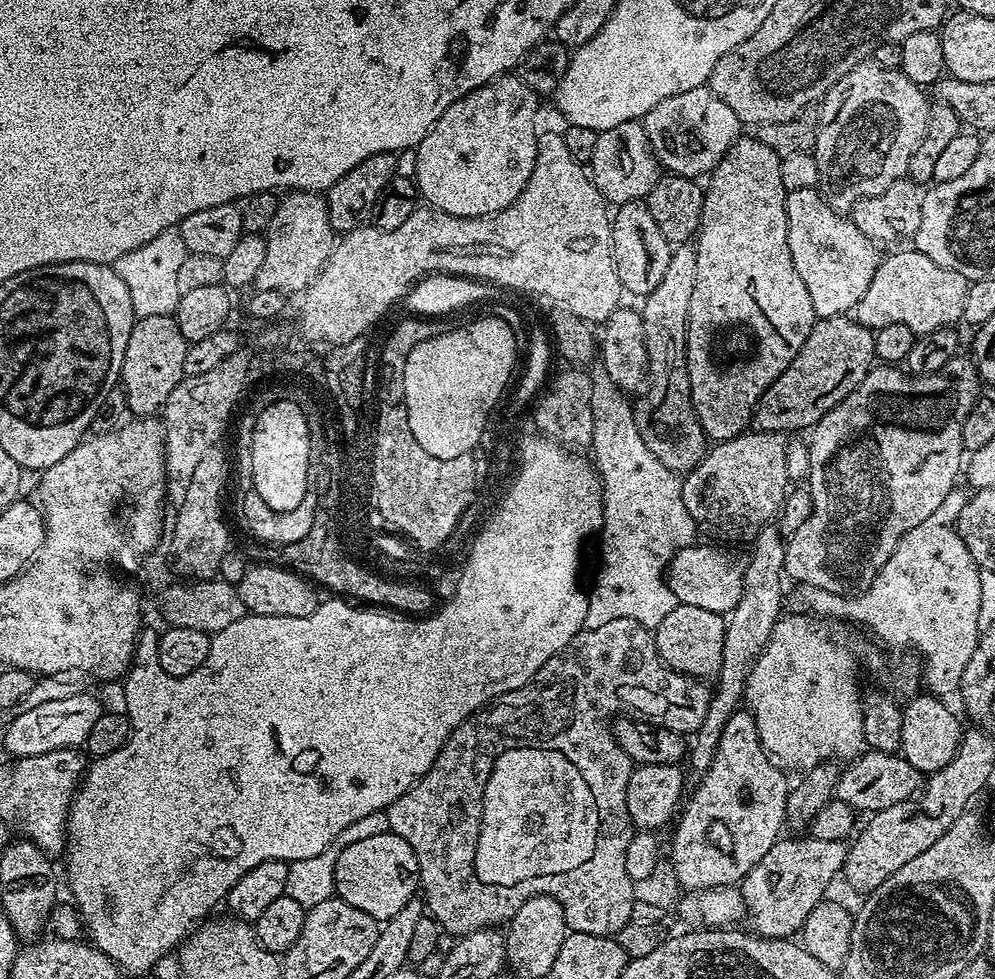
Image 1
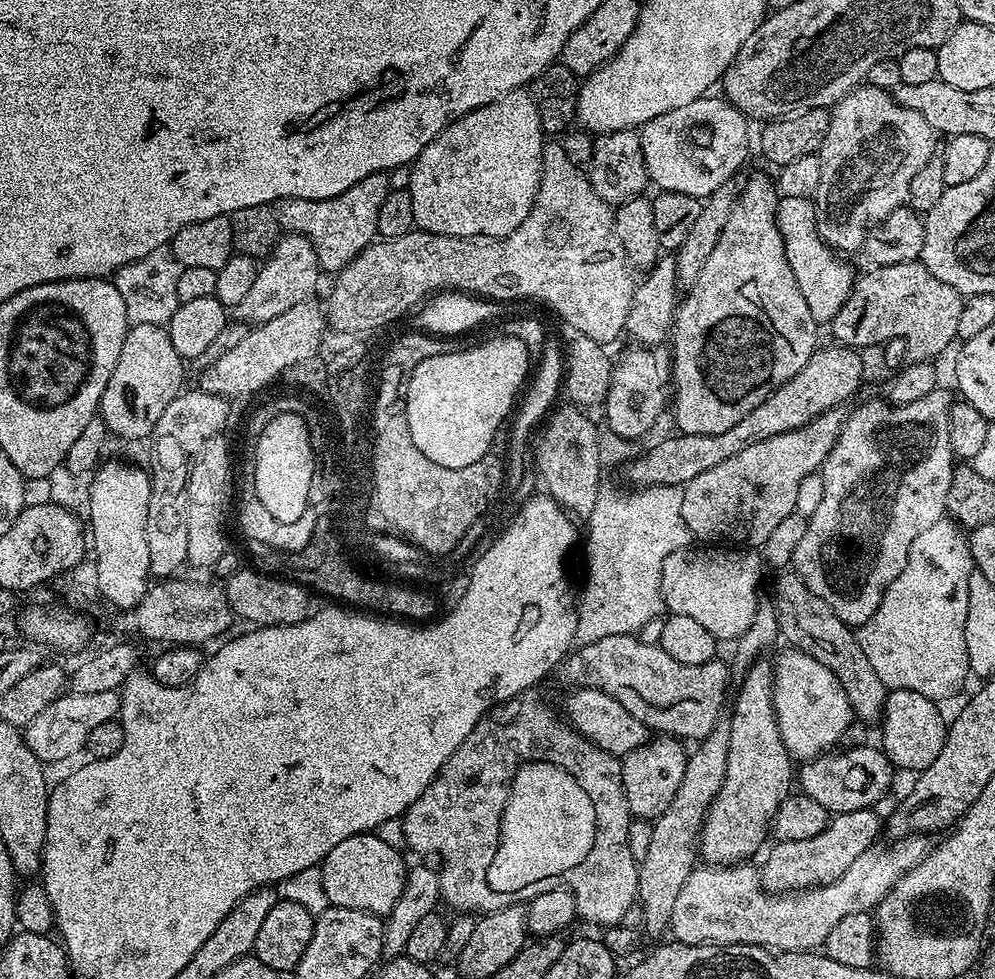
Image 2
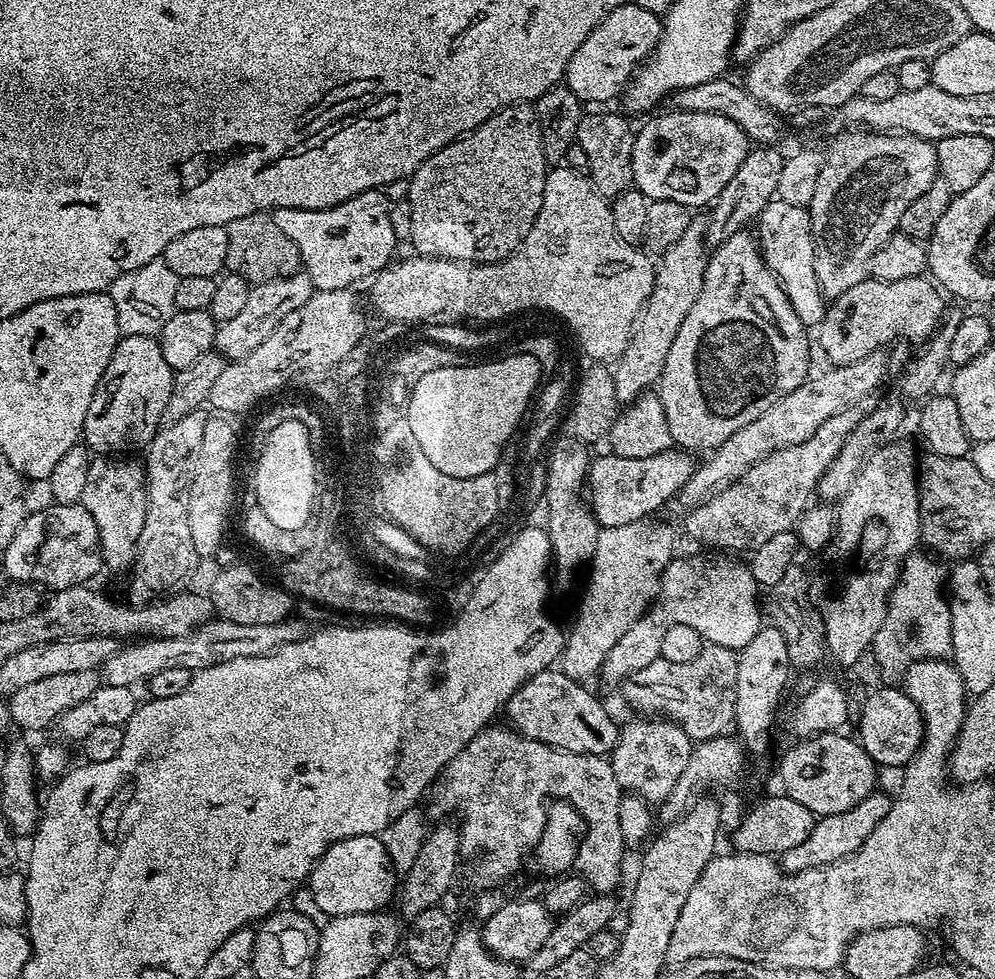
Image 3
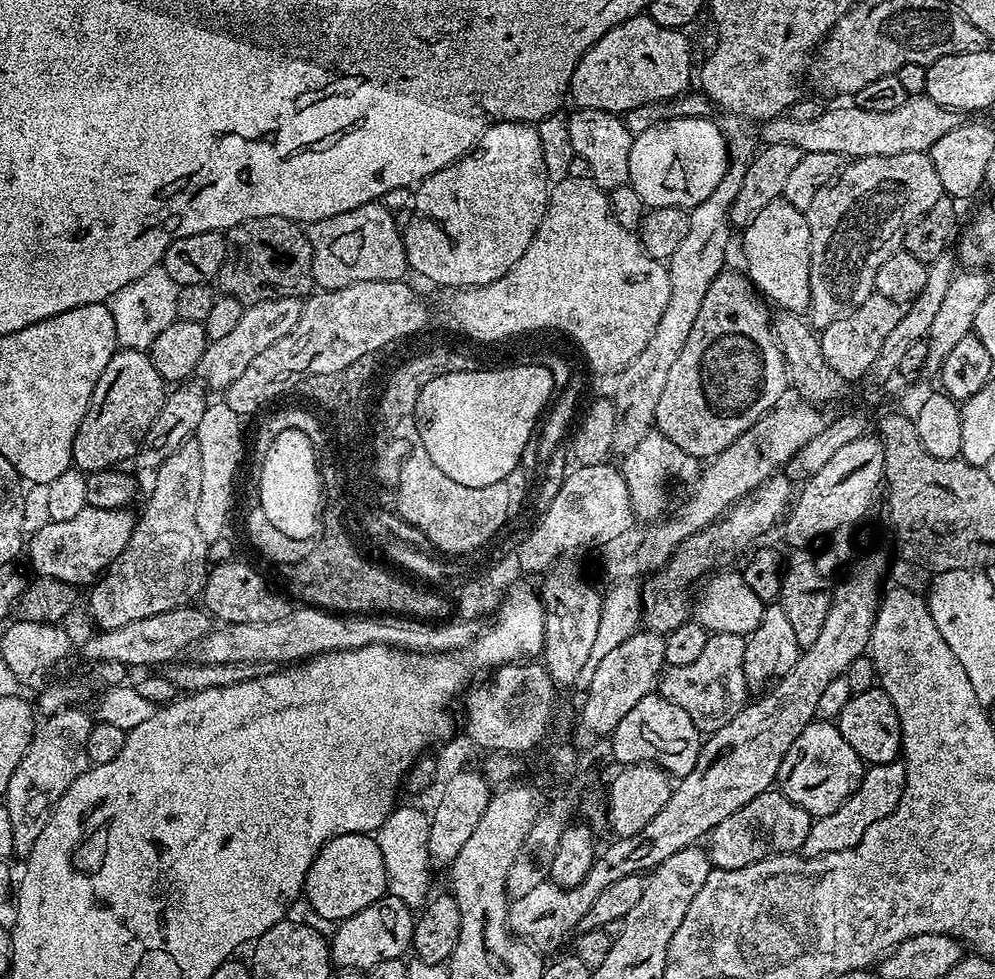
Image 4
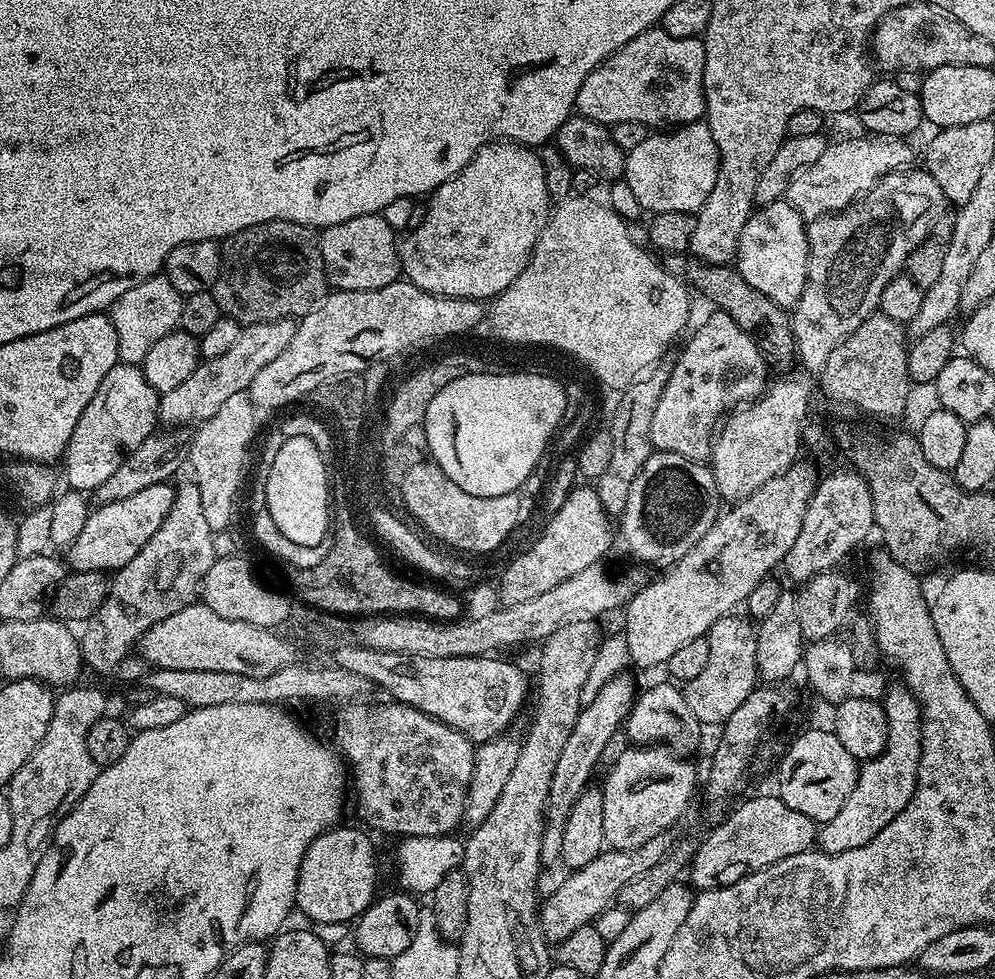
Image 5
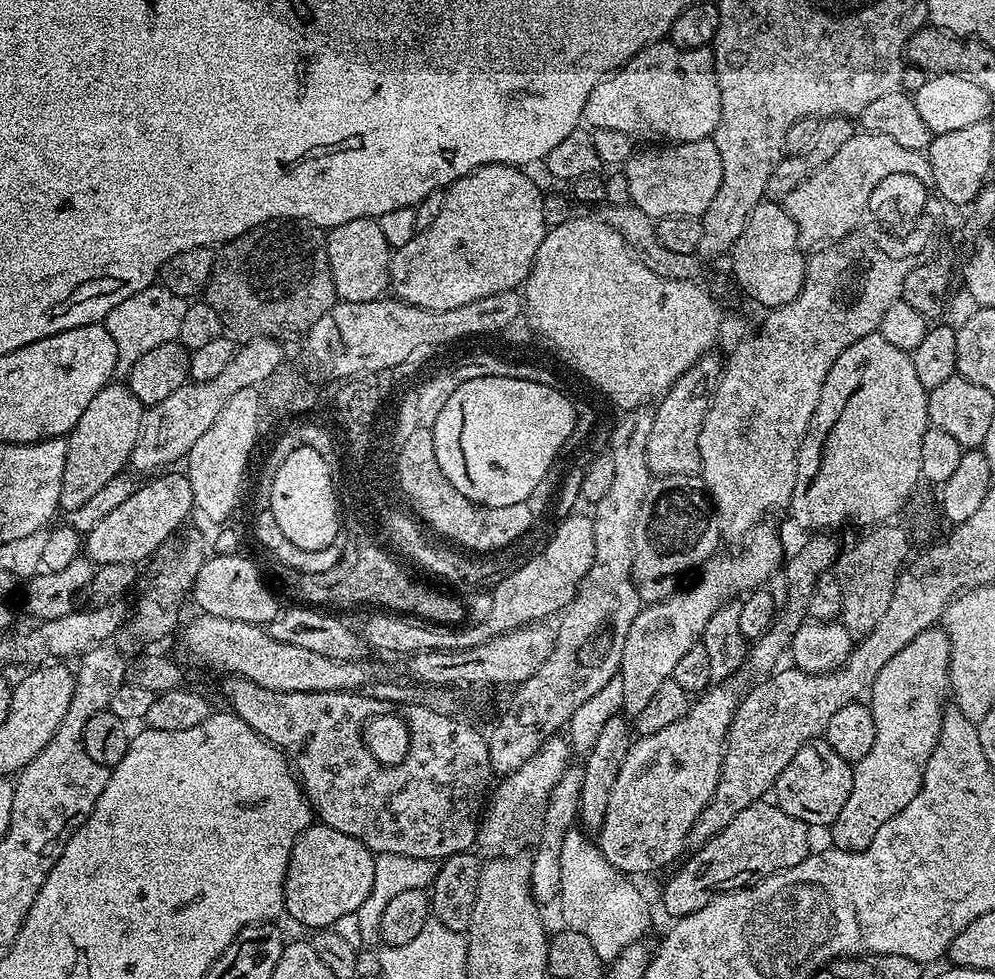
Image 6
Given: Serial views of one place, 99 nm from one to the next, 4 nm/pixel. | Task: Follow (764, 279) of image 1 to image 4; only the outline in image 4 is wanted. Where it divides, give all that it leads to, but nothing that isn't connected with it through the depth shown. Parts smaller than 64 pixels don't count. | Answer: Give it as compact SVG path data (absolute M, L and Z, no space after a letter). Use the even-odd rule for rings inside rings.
M725 270L710 282L710 290L706 290L706 298L702 298L702 310L698 310L698 318L694 318L694 327L690 329L690 338L686 338L686 346L682 346L674 366L670 366L662 398L658 398L654 425L655 431L674 442L674 446L686 450L686 454L697 458L716 457L748 427L754 426L761 415L785 399L784 391L790 388L788 366L767 307L743 271Z

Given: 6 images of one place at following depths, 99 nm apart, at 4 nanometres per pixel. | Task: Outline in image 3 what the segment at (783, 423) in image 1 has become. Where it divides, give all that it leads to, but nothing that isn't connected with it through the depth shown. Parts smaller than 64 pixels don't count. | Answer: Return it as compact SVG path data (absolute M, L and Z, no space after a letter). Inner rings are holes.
M679 446L650 454L650 458L622 458L605 454L591 461L586 481L586 499L596 520L605 528L632 524L656 512L683 490L697 468L693 453Z

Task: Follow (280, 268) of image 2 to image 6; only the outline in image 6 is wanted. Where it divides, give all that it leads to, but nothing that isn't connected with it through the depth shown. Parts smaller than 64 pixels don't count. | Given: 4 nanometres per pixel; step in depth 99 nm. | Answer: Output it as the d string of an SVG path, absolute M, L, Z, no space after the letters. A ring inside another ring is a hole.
M249 340L237 351L230 366L226 366L226 370L218 374L218 378L183 384L181 388L174 390L174 394L170 394L170 398L162 398L162 402L151 405L144 413L140 437L132 451L131 471L156 474L175 465L172 464L175 460L183 461L194 442L198 442L198 438L202 438L202 434L206 434L206 430L214 426L214 418L222 414L226 402L230 402L230 398L238 394L238 390L263 385L263 380L268 380L276 371L275 376L281 371L280 363L284 360L284 352L280 348L283 347L279 340Z

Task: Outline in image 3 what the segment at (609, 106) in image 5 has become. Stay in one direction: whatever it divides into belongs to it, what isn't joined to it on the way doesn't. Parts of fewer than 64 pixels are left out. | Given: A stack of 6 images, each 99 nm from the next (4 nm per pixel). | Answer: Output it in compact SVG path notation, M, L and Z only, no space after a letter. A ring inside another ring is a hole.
M626 2L610 10L610 14L606 14L606 18L602 18L590 34L586 34L586 42L574 50L564 71L563 83L588 106L604 106L600 104L614 99L616 95L617 99L636 75L636 69L656 49L661 27L662 20L657 13L642 10L642 6L634 2Z

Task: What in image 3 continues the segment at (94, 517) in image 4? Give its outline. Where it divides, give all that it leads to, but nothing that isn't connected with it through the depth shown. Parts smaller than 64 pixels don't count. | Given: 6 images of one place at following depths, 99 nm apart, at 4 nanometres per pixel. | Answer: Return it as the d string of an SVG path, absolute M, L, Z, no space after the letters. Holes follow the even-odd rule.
M55 502L49 508L25 515L22 526L18 526L14 538L10 538L10 546L6 546L2 560L4 560L2 572L9 581L18 584L35 584L45 589L48 587L48 590L66 590L70 586L88 584L100 570L102 571L104 563L103 554L100 551L98 526L95 525L89 510L84 509L81 503L58 504Z

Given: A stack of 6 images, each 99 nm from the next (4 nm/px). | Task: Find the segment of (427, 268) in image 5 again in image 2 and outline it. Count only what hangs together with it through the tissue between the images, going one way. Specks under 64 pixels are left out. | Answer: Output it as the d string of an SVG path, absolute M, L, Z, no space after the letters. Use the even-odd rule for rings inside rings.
M524 90L506 94L458 118L410 165L412 173L407 192L413 200L415 227L421 232L465 238L499 238L518 230L526 222L538 194L545 143L546 133L540 127L538 107Z

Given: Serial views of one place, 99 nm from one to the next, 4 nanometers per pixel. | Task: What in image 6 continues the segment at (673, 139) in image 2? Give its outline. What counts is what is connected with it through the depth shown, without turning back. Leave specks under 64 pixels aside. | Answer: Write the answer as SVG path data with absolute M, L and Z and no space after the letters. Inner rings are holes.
M710 138L685 144L648 146L645 152L633 151L622 171L630 182L630 203L653 218L666 216L703 216L722 186L722 157Z

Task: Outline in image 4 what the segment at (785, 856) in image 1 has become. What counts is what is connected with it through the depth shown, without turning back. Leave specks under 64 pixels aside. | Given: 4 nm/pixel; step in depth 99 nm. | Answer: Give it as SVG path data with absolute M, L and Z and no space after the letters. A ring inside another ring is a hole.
M893 762L890 764L873 764L860 779L860 785L853 792L852 796L834 810L834 814L813 819L810 826L810 834L806 834L802 852L805 856L825 856L838 850L850 850L862 842L862 834L874 822L894 811L902 798L902 790L906 786L906 774L903 763Z

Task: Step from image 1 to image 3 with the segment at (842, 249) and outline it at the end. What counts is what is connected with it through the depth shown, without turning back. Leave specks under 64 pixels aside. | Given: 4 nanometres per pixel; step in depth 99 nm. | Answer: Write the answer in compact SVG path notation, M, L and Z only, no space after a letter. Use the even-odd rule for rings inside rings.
M773 198L761 210L759 224L760 253L786 290L794 312L805 326L819 326L824 317L826 297L814 274L815 246L812 241L812 218L809 209L805 206L794 206L794 202Z

